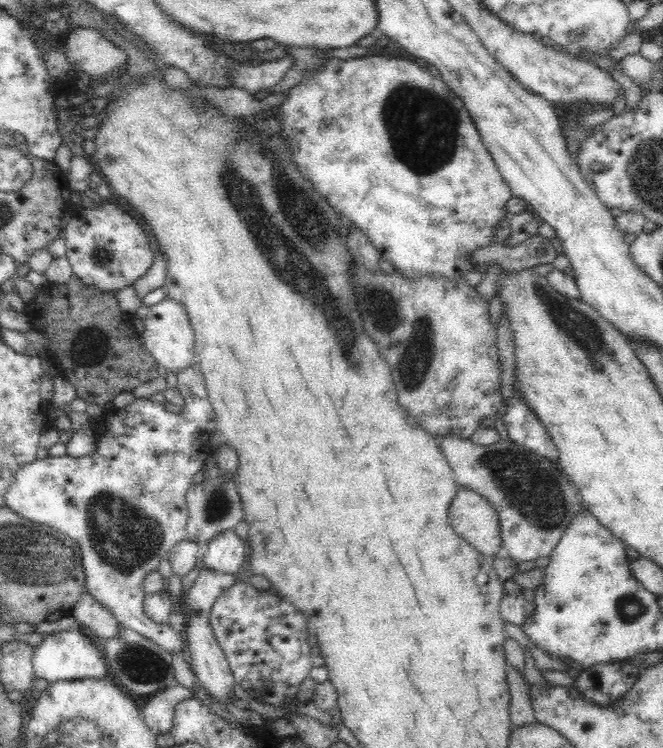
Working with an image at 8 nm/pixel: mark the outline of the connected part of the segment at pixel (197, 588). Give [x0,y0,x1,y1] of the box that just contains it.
[184,569,236,614]

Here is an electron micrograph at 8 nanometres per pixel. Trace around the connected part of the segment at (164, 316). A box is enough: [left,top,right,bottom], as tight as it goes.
[142,297,196,373]

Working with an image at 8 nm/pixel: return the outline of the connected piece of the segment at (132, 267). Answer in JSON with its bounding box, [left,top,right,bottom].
[62,199,154,293]

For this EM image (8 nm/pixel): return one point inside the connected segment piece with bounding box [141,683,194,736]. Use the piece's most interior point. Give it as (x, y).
(158, 712)

